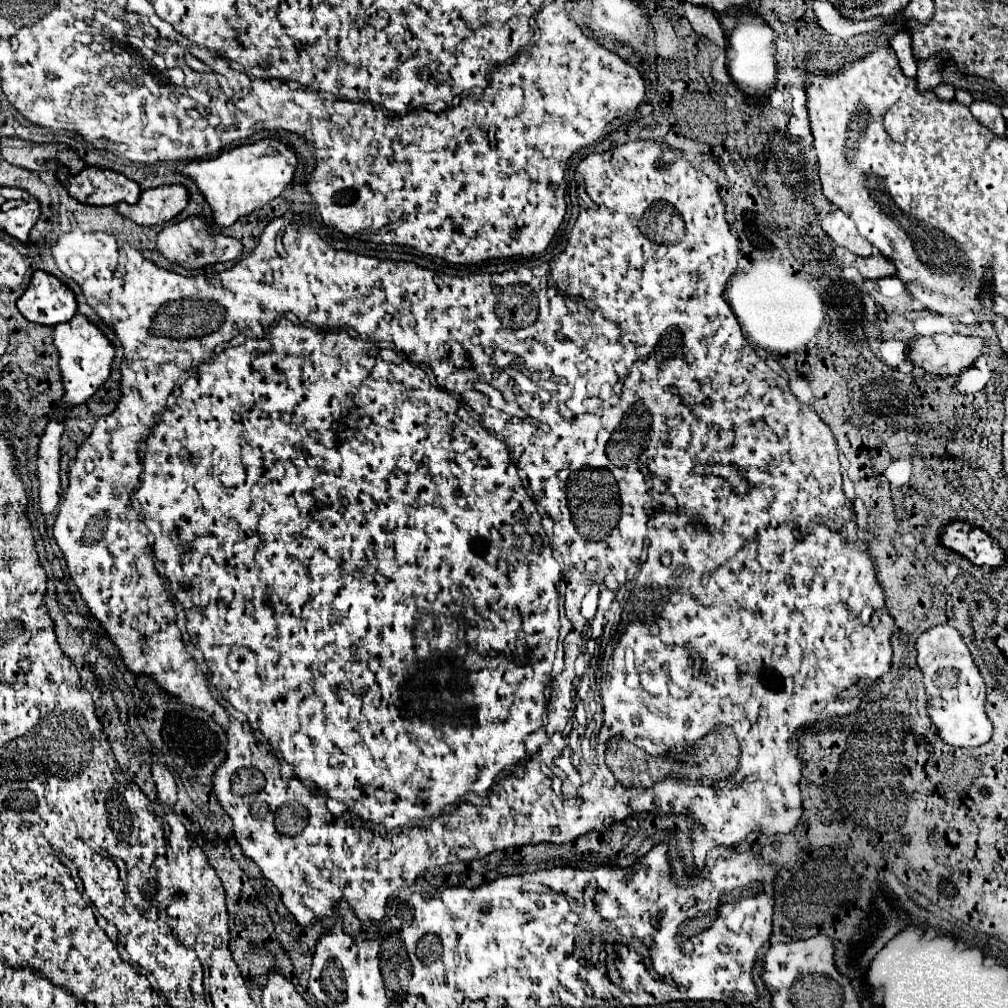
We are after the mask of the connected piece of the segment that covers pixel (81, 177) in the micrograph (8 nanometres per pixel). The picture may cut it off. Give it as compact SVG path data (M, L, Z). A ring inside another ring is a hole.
M59 167L57 179L67 187L73 199L89 205L117 205L121 201L137 203L141 197L139 183L111 169L85 167L81 173L71 175L67 167Z

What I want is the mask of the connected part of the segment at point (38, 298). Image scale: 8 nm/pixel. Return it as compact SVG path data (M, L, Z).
M35 271L31 285L17 301L19 311L25 319L41 325L55 327L77 313L75 293L57 277L45 271Z

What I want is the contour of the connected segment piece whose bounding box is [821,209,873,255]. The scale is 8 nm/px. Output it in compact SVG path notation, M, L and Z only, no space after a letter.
M835 209L835 211L827 213L821 219L821 227L833 239L835 245L847 247L855 255L871 255L873 253L873 245L869 241L861 239L853 219L849 219L849 215L845 215L843 211Z

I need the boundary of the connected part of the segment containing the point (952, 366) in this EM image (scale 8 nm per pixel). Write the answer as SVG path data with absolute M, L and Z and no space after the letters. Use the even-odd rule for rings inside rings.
M977 335L915 337L909 359L933 375L959 375L983 355L985 339Z

